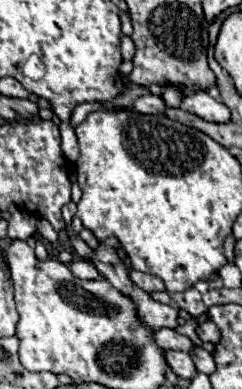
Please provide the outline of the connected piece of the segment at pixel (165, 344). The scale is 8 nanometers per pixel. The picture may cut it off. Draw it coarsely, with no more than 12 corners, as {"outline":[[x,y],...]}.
{"outline":[[166,328],[152,332],[162,350],[190,352],[194,346],[186,336]]}

